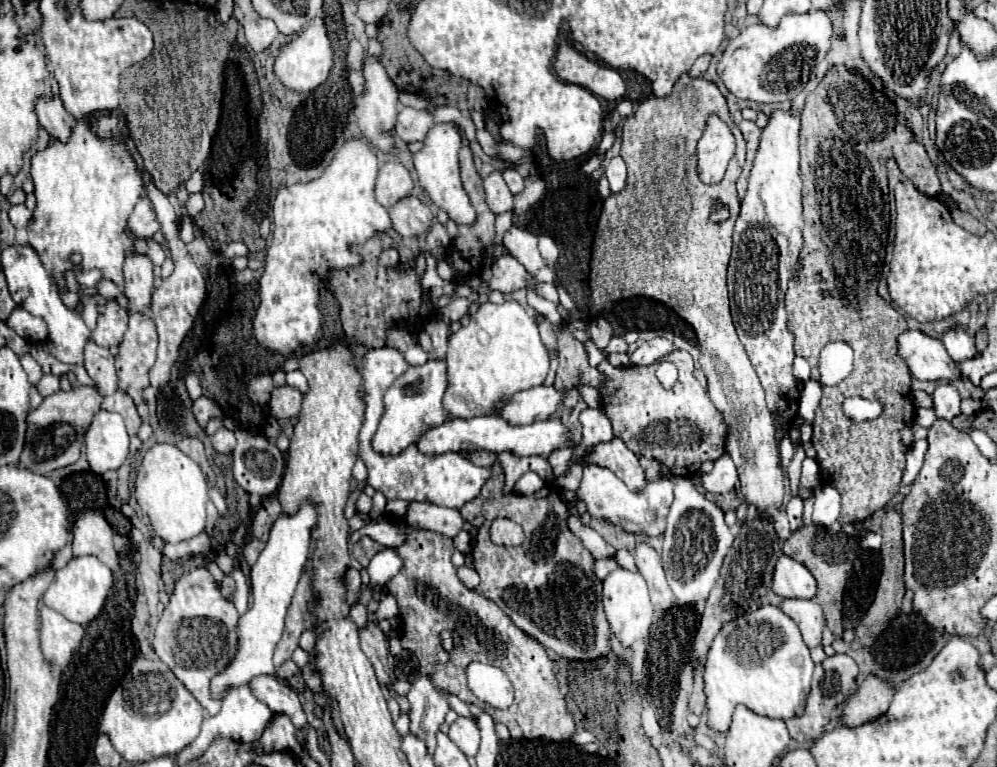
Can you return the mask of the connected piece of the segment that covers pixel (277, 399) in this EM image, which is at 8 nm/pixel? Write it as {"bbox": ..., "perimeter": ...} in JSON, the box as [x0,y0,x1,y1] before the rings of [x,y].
{"bbox":[269,386,303,420],"perimeter":[[[279,386],[273,390],[271,394],[271,402],[269,402],[269,414],[275,420],[283,420],[283,418],[293,418],[299,414],[301,410],[301,402],[303,402],[303,394],[297,388],[291,386]]]}

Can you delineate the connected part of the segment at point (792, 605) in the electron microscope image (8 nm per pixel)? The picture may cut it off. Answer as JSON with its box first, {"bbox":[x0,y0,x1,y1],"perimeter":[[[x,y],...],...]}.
{"bbox":[781,600,825,648],"perimeter":[[[783,600],[781,610],[795,620],[809,648],[821,646],[821,630],[825,626],[823,610],[815,600]]]}

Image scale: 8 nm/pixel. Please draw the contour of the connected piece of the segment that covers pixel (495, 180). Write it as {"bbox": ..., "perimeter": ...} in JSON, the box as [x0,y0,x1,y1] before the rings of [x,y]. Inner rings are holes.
{"bbox":[483,172,513,214],"perimeter":[[[493,172],[487,178],[483,178],[483,188],[485,188],[487,204],[493,214],[503,214],[503,212],[513,210],[513,194],[503,182],[501,172]]]}

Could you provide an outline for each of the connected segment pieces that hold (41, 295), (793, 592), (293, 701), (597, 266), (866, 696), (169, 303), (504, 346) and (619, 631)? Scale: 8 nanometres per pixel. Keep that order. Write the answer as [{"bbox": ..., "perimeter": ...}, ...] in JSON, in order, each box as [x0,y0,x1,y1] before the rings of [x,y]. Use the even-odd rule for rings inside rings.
[{"bbox":[1,246,91,366],"perimeter":[[[7,246],[1,252],[1,266],[3,266],[3,274],[7,278],[9,294],[15,300],[15,304],[35,316],[41,316],[47,322],[49,350],[51,350],[53,358],[57,358],[63,364],[81,366],[83,350],[85,350],[85,344],[89,342],[91,330],[85,326],[81,316],[77,316],[73,310],[67,310],[63,306],[63,302],[59,300],[59,296],[55,292],[55,286],[49,280],[49,272],[43,268],[35,250],[31,250],[31,246]]]},{"bbox":[773,556,817,598],"perimeter":[[[781,556],[773,572],[773,592],[781,598],[815,598],[817,582],[813,574],[797,560]]]},{"bbox":[251,676,307,728],"perimeter":[[[259,676],[251,680],[251,688],[259,694],[259,698],[263,698],[263,702],[267,702],[267,706],[271,706],[275,714],[289,716],[297,728],[307,724],[299,696],[287,682],[281,682],[277,676]]]},{"bbox":[557,74,787,520],"perimeter":[[[683,74],[679,78],[679,82],[675,84],[675,90],[671,94],[671,98],[655,98],[655,96],[649,96],[637,110],[635,114],[631,114],[627,120],[625,120],[625,126],[623,126],[623,144],[621,144],[621,158],[625,160],[627,164],[627,184],[621,192],[617,194],[611,194],[609,198],[605,198],[603,202],[603,210],[601,210],[601,216],[599,216],[599,222],[597,222],[597,232],[595,232],[595,238],[593,238],[593,248],[591,250],[591,272],[589,272],[589,290],[591,290],[591,310],[565,310],[561,304],[557,306],[561,318],[567,322],[567,320],[587,320],[591,316],[597,316],[599,312],[603,312],[609,304],[613,302],[619,302],[619,300],[625,300],[625,298],[631,298],[631,296],[645,296],[645,298],[653,298],[657,302],[663,302],[665,306],[669,306],[671,310],[675,310],[687,324],[693,326],[695,334],[697,334],[697,342],[699,342],[699,364],[705,372],[705,378],[707,378],[707,392],[711,396],[711,400],[715,402],[715,406],[723,412],[723,416],[727,418],[727,426],[729,426],[729,436],[727,436],[727,452],[729,456],[733,458],[735,466],[737,466],[737,472],[739,472],[739,482],[741,482],[741,492],[745,496],[745,502],[749,506],[755,506],[757,514],[761,520],[775,520],[775,514],[779,512],[781,504],[783,504],[783,496],[785,496],[785,480],[787,480],[787,472],[781,468],[781,456],[779,456],[779,442],[777,442],[777,436],[775,436],[775,424],[773,424],[773,414],[769,412],[767,404],[765,404],[765,394],[763,394],[763,388],[761,388],[761,382],[747,358],[747,352],[743,348],[743,344],[739,342],[739,336],[735,332],[735,326],[733,326],[733,320],[731,320],[731,314],[729,314],[729,296],[727,296],[727,264],[729,264],[729,256],[731,256],[731,234],[733,234],[733,224],[735,224],[735,218],[739,216],[739,196],[737,196],[737,188],[735,188],[735,180],[739,178],[741,170],[743,170],[743,162],[745,158],[741,156],[735,156],[725,172],[725,178],[719,182],[719,184],[713,184],[713,186],[707,186],[707,184],[701,184],[699,176],[697,176],[697,170],[695,170],[695,160],[693,160],[693,154],[695,154],[695,146],[697,146],[697,140],[701,138],[701,130],[703,130],[703,120],[701,118],[707,118],[711,112],[719,114],[721,118],[725,118],[725,122],[731,126],[733,134],[737,136],[737,140],[743,142],[743,150],[745,150],[745,138],[739,130],[739,126],[731,120],[731,114],[727,110],[727,102],[723,98],[723,94],[717,90],[717,86],[713,82],[707,82],[703,78],[691,78],[689,74]],[[711,200],[725,200],[729,208],[733,208],[733,214],[729,216],[729,220],[723,224],[723,226],[711,226],[711,222],[707,222],[707,214],[709,214],[709,202]]]},{"bbox":[843,676,895,728],"perimeter":[[[867,676],[857,692],[845,702],[843,724],[853,728],[879,718],[887,712],[893,694],[895,690],[891,690],[891,686],[879,682],[875,676]]]},{"bbox":[143,172,205,388],"perimeter":[[[143,172],[143,180],[145,180],[145,186],[147,186],[145,192],[147,192],[147,196],[151,198],[151,202],[155,206],[157,218],[161,220],[161,230],[165,234],[167,248],[169,248],[173,260],[175,260],[173,274],[169,278],[165,278],[159,288],[153,290],[153,302],[151,302],[151,312],[153,312],[155,324],[157,324],[157,332],[159,332],[159,348],[157,348],[157,362],[151,368],[149,378],[151,378],[151,386],[159,388],[159,386],[163,386],[163,384],[169,382],[171,364],[177,360],[179,346],[181,346],[185,334],[191,330],[195,316],[199,312],[199,306],[205,300],[205,278],[201,274],[201,270],[195,266],[195,262],[191,260],[191,256],[187,254],[185,244],[177,238],[177,232],[179,232],[179,216],[177,216],[173,204],[167,200],[167,196],[163,192],[159,192],[155,188],[155,184],[151,184],[147,180],[147,174],[145,172]]]},{"bbox":[443,300,549,418],"perimeter":[[[517,300],[481,304],[467,326],[449,338],[447,374],[449,388],[443,404],[455,418],[489,416],[499,400],[519,390],[541,386],[549,372],[549,356],[537,330],[537,322]]]},{"bbox":[603,568,655,648],"perimeter":[[[615,568],[613,572],[609,572],[603,580],[603,606],[611,630],[617,634],[625,648],[629,648],[635,640],[649,636],[649,628],[655,622],[655,612],[649,600],[647,582],[639,572],[631,572],[627,568]]]}]

